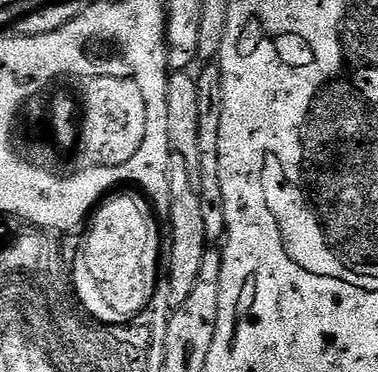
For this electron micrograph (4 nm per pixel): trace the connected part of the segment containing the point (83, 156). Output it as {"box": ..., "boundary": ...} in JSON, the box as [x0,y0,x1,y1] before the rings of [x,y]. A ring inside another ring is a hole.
{"box":[71,72,148,173],"boundary":[[[88,72],[85,76],[75,77],[71,84],[71,91],[82,109],[82,119],[78,124],[78,147],[74,152],[76,166],[93,173],[131,164],[146,136],[148,121],[147,100],[144,100],[143,89],[140,89],[136,79],[123,74],[95,76]]]}

